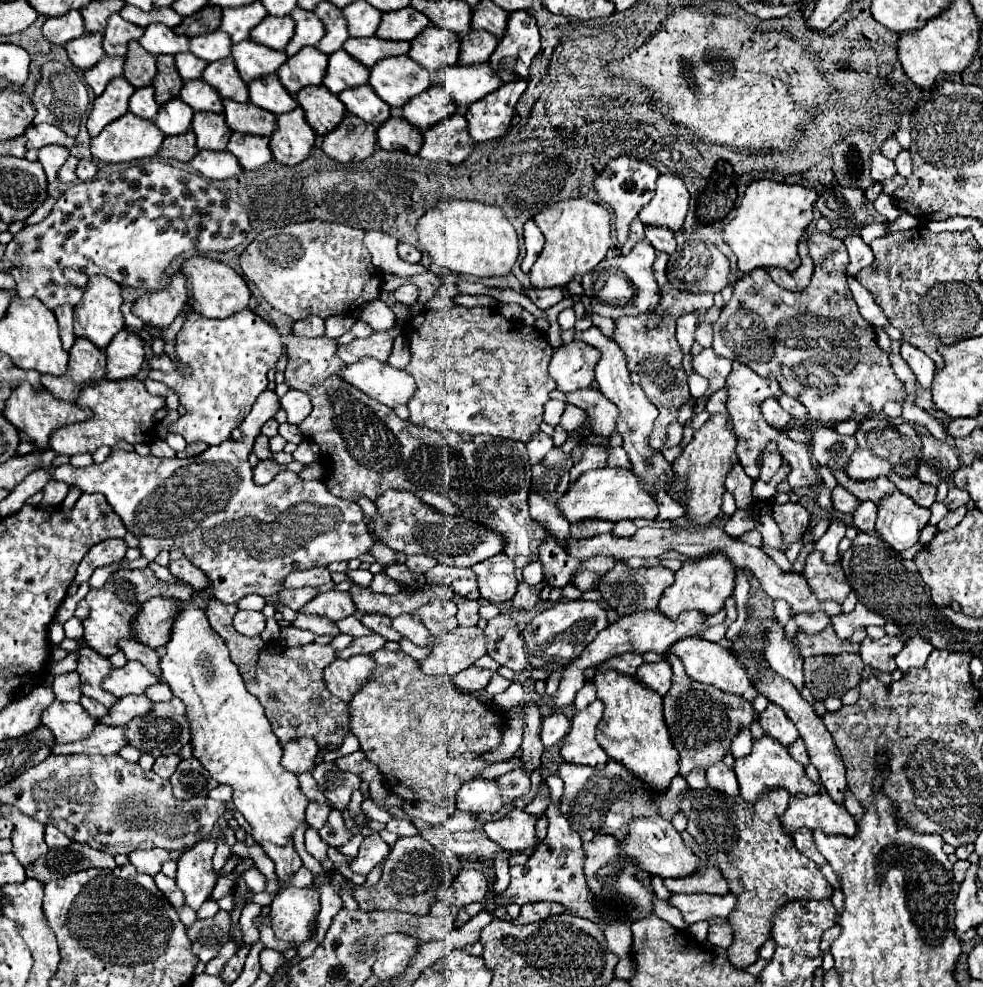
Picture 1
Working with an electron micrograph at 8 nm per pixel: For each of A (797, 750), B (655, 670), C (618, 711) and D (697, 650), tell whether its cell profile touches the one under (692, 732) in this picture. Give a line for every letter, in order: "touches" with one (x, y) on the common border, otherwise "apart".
A: apart
B: touches (671, 676)
C: touches (669, 736)
D: touches (706, 683)

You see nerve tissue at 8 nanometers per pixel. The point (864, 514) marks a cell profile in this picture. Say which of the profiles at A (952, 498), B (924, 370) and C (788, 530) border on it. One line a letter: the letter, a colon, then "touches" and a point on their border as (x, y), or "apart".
A: apart
B: apart
C: apart

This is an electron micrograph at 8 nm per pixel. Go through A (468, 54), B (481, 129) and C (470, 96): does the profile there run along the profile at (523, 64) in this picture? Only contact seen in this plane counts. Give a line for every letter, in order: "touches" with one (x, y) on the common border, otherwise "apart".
A: touches (493, 51)
B: touches (515, 81)
C: touches (494, 72)

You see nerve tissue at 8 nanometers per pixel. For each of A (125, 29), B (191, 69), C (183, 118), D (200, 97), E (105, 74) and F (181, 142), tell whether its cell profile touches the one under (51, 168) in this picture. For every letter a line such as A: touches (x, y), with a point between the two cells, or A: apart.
A: apart
B: apart
C: apart
D: apart
E: apart
F: apart

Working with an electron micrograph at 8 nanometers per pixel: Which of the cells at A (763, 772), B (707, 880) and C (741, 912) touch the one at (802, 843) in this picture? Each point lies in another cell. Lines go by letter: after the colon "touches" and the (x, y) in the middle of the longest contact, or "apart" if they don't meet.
A: apart
B: apart
C: touches (802, 853)

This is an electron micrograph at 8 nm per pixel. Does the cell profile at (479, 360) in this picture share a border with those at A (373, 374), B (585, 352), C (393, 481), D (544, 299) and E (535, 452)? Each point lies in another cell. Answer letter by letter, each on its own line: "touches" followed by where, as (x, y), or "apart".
A: touches (414, 383)
B: touches (548, 372)
C: touches (465, 433)
D: apart
E: touches (532, 436)

